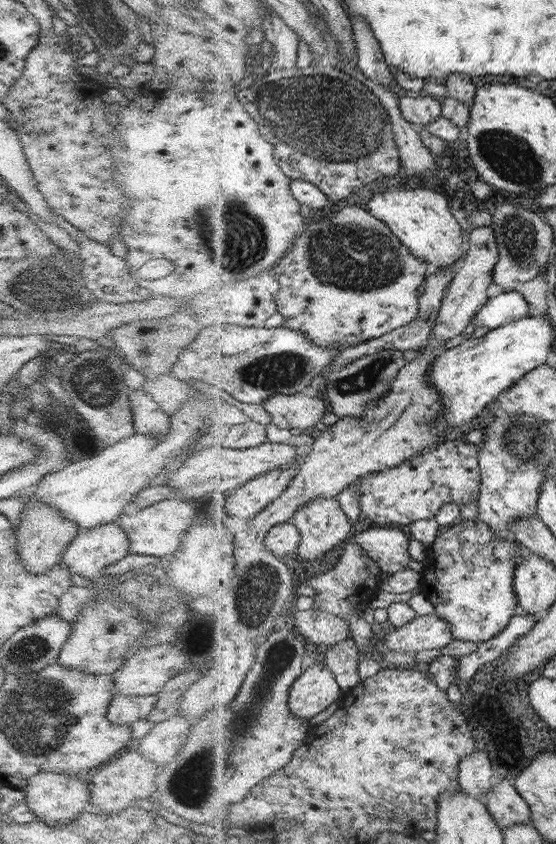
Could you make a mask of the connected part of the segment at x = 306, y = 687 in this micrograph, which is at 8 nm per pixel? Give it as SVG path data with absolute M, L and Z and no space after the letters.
M324 664L309 665L292 688L290 708L294 711L294 716L311 720L328 710L344 695L332 669Z

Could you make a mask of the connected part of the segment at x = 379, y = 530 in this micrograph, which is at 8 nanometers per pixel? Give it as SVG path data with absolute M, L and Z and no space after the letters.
M377 526L358 534L354 541L376 561L385 572L396 574L409 568L412 562L408 532L398 526Z

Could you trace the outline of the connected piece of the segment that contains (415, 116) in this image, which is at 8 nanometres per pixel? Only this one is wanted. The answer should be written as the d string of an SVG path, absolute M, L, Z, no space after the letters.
M402 94L401 109L403 115L420 128L435 123L444 116L443 103L436 96L427 94L416 98L406 97Z

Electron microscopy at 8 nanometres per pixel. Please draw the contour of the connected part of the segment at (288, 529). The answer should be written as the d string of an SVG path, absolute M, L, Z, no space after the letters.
M294 520L276 525L267 536L266 546L282 559L296 558L303 536Z

